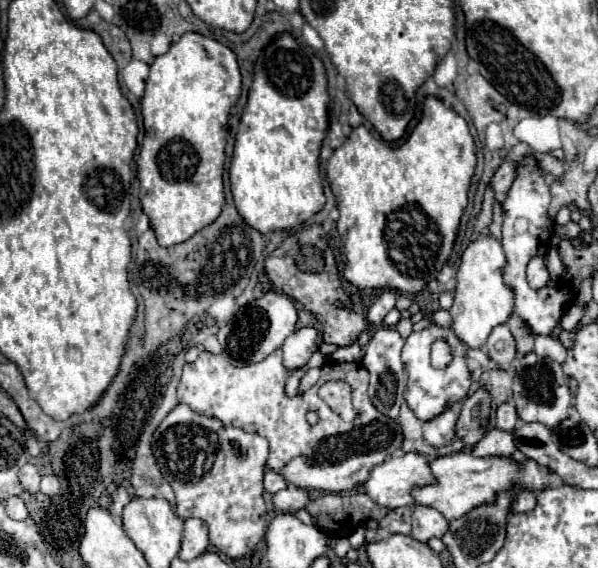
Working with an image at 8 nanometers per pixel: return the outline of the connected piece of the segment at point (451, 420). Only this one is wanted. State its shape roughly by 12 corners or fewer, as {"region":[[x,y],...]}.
{"region":[[456,407],[424,423],[424,441],[436,449],[456,437]]}

